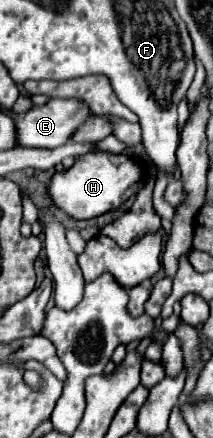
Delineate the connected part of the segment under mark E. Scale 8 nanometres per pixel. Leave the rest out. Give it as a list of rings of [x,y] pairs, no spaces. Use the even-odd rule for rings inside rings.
[[[50,98],[44,106],[34,106],[24,116],[16,118],[18,128],[18,144],[32,148],[56,148],[66,144],[76,130],[92,116],[90,108],[82,104],[82,100],[66,100],[66,98]]]

